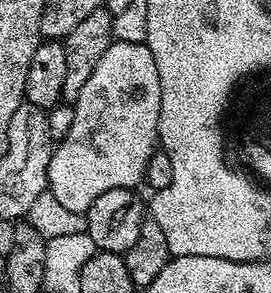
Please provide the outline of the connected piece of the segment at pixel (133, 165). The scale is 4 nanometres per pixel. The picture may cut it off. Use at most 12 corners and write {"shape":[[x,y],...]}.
{"shape":[[112,41],[51,152],[47,189],[86,214],[138,187],[159,146],[147,43]]}

